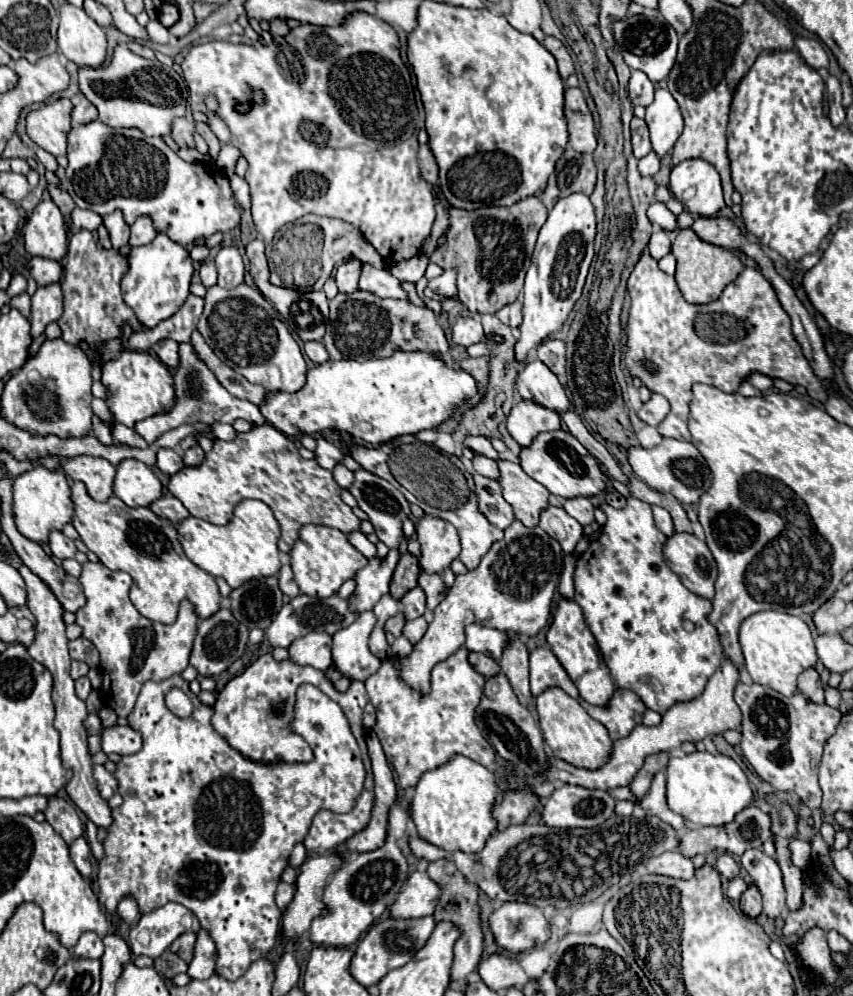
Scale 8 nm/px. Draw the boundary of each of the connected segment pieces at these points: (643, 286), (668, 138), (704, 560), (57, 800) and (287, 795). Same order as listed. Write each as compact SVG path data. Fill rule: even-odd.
M642 254L628 278L628 294L632 302L626 322L628 350L624 360L634 378L640 378L650 392L658 392L670 402L672 410L658 426L662 436L690 440L686 422L694 382L706 382L718 390L736 392L744 378L752 372L760 372L794 386L800 384L814 400L826 402L826 388L814 376L810 364L806 364L802 348L798 348L790 330L788 314L758 268L744 268L718 300L694 306L682 298L674 276L662 272L650 254ZM642 358L658 364L660 370L656 376L642 368Z
M656 90L654 102L646 108L646 124L650 128L652 148L658 158L666 156L682 134L682 114L678 102L668 90Z
M676 532L664 544L664 558L670 562L670 570L678 574L690 592L708 600L714 598L716 562L704 540L694 534Z
M52 796L50 798L50 804L46 808L46 820L48 824L64 838L64 842L70 846L78 836L84 834L84 826L82 826L82 820L76 812L76 808L66 802L64 798L60 796Z
M180 674L160 682L148 680L128 716L128 726L140 730L144 746L140 752L120 758L114 770L118 794L124 798L124 802L112 810L112 824L102 842L104 858L98 862L100 904L114 918L118 918L116 906L124 896L138 902L140 914L148 914L168 902L186 906L198 916L200 926L212 934L218 946L216 972L226 980L240 978L256 958L266 956L278 942L282 912L274 902L276 886L282 870L288 866L292 848L298 842L304 842L314 814L320 810L338 814L350 812L364 784L360 748L350 732L342 708L310 684L302 684L296 698L298 702L292 728L306 738L314 750L314 760L308 763L260 764L242 758L242 754L238 754L226 740L222 740L222 736L218 736L210 722L212 706L202 704ZM174 686L182 688L190 696L194 704L192 718L178 718L166 708L164 694Z

